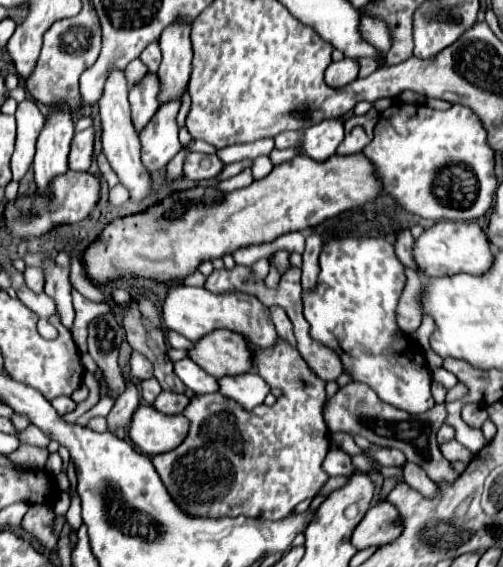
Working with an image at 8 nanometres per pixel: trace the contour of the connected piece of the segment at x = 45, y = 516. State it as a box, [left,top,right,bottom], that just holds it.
[20,507,58,551]

